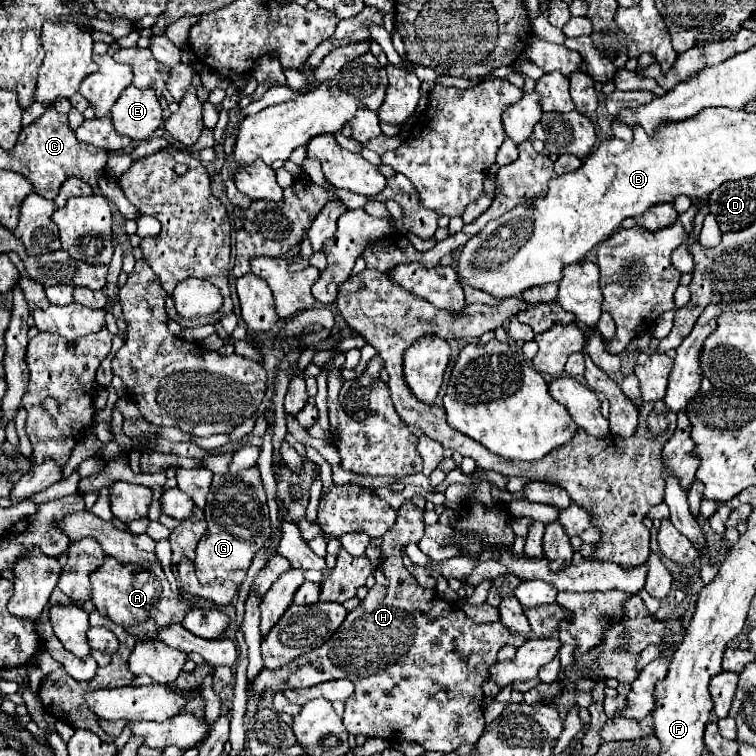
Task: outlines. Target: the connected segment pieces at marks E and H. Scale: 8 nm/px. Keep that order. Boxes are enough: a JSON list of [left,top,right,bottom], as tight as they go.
[[110,85,162,141],[252,501,526,753]]

